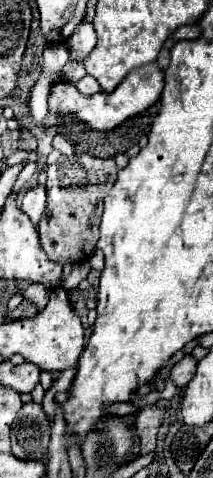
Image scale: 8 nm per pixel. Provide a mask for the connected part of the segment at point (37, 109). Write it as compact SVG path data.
M50 80L46 82L36 82L32 92L30 92L30 112L32 112L32 118L34 122L42 122L46 118L46 100L48 100L48 94L50 94Z

